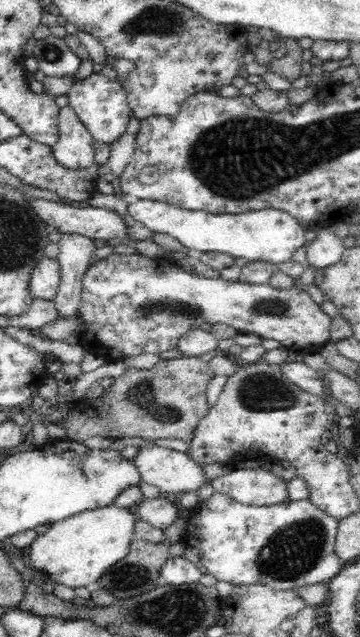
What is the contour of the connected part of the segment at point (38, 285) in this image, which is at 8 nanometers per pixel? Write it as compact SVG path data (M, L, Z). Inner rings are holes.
M42 257L34 267L30 278L32 297L52 300L58 292L61 281L61 266L58 259Z

